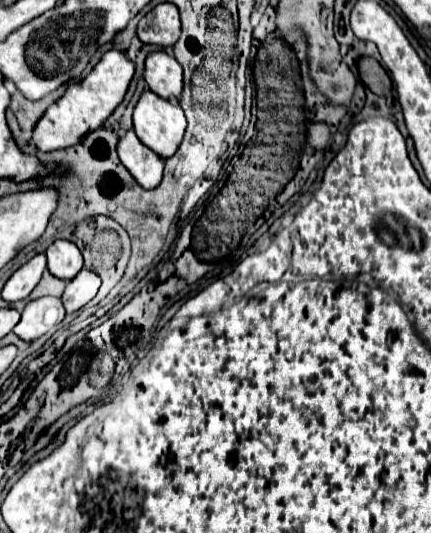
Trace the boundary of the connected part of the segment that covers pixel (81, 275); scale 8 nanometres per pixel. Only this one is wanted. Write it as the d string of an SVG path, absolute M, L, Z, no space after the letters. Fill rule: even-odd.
M81 269L77 273L77 277L73 277L65 291L63 291L63 307L67 313L75 313L79 311L83 305L87 305L95 295L97 295L97 289L101 285L101 279L97 277L97 273L93 271L87 271L87 269Z

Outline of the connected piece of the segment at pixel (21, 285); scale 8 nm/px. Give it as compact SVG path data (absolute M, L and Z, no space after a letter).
M35 255L31 261L27 261L21 269L17 269L9 281L3 287L3 301L13 303L29 297L29 293L35 289L35 285L41 281L43 271L47 269L47 259L45 255Z

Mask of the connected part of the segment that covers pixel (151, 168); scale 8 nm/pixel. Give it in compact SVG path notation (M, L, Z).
M127 131L117 145L121 163L129 169L129 173L135 177L135 181L145 187L153 189L161 183L163 177L163 159L153 153L149 147L145 147L135 131Z

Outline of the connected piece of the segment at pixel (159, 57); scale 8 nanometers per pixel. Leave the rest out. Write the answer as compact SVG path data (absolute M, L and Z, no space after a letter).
M155 51L145 61L145 81L163 99L177 99L183 91L183 69L175 57Z

